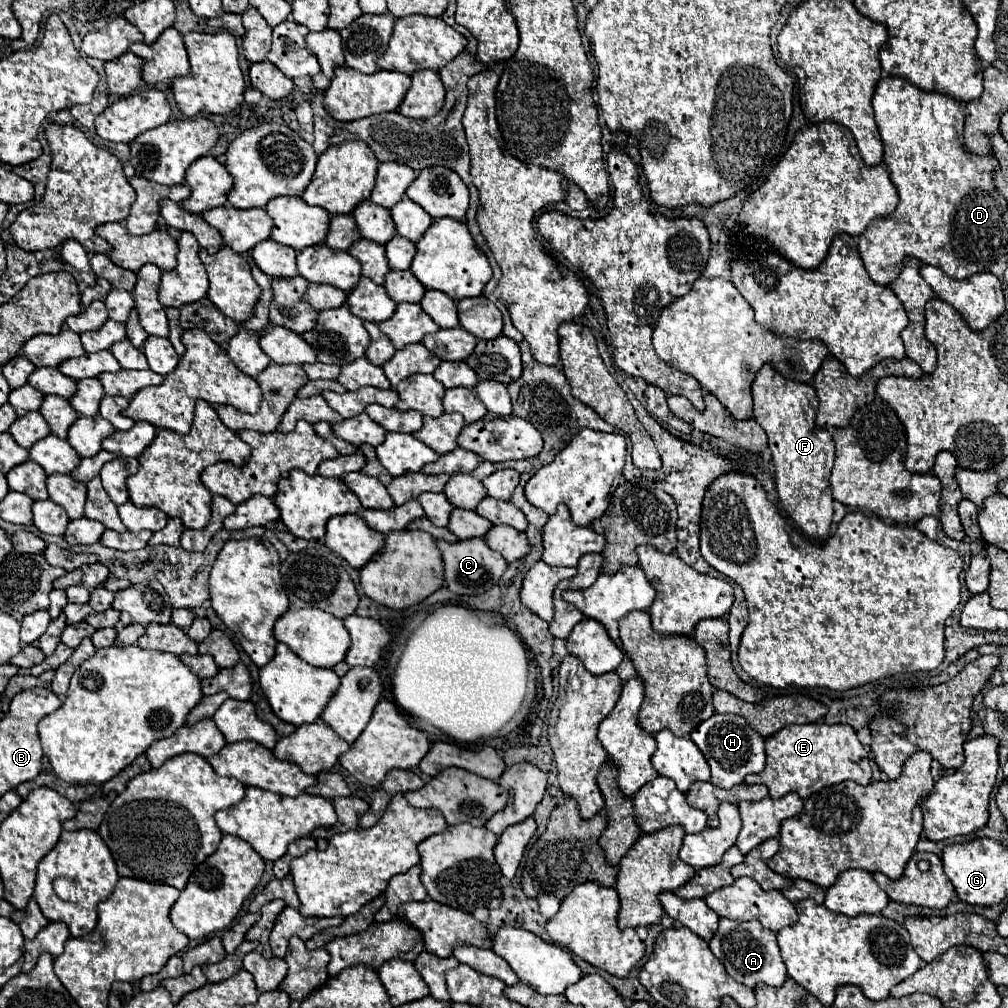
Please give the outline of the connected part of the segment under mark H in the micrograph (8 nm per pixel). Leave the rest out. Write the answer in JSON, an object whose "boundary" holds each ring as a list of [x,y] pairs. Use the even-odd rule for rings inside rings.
{"boundary":[[[712,715],[710,719],[702,721],[690,737],[706,757],[712,769],[710,783],[716,787],[732,789],[734,785],[742,783],[748,773],[760,773],[766,765],[764,739],[740,715]]]}

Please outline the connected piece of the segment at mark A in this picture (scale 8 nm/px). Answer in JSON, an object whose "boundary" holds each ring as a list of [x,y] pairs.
{"boundary":[[[720,919],[720,927],[710,939],[712,953],[720,959],[720,963],[726,967],[726,971],[742,985],[754,989],[758,983],[766,985],[784,985],[788,979],[788,971],[784,965],[784,959],[780,955],[780,947],[776,941],[776,933],[762,927],[758,921],[750,923],[738,923],[730,919]]]}

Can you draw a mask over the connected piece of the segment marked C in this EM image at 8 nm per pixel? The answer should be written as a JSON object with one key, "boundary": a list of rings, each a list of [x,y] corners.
{"boundary":[[[480,537],[458,541],[458,543],[446,543],[446,541],[438,539],[438,549],[440,549],[442,561],[444,561],[446,587],[458,595],[478,595],[478,593],[488,591],[490,587],[494,587],[498,583],[498,579],[502,577],[502,573],[508,567],[504,557],[500,553],[492,551]]]}

